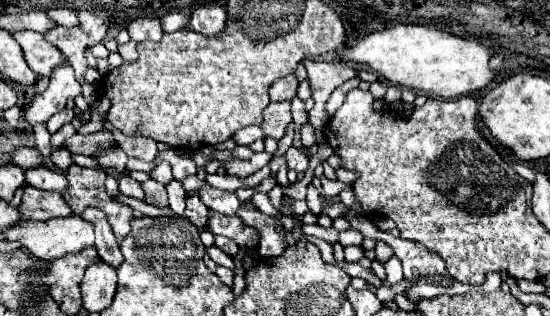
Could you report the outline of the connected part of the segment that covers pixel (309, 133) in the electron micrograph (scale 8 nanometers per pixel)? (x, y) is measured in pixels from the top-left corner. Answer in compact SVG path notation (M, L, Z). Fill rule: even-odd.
M310 122L302 124L302 128L300 128L300 138L302 138L304 148L310 148L310 146L316 144L316 130L314 130L314 126L312 126Z

